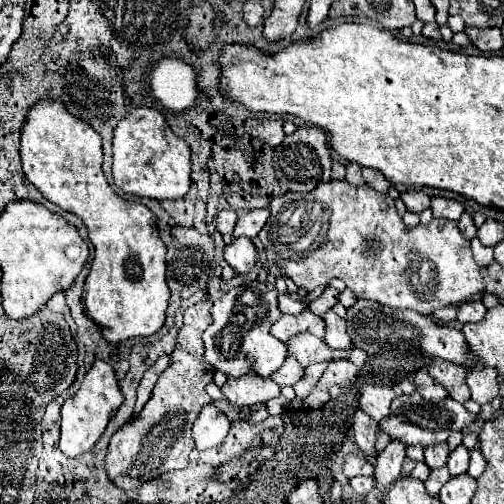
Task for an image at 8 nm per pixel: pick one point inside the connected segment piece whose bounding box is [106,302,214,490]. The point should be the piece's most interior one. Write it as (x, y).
(160, 439)

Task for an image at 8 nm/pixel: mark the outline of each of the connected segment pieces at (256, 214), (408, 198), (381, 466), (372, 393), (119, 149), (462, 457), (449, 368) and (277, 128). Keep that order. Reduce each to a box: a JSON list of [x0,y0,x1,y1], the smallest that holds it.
[[234,208,270,238],[400,190,430,214],[374,442,406,492],[360,384,396,420],[112,108,190,200],[448,444,470,476],[430,362,470,402],[244,120,285,148]]

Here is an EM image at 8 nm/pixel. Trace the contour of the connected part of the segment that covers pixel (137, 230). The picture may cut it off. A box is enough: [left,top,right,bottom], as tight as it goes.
[22,98,170,344]

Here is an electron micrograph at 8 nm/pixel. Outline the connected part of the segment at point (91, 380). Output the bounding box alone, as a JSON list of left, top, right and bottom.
[60,360,124,458]

